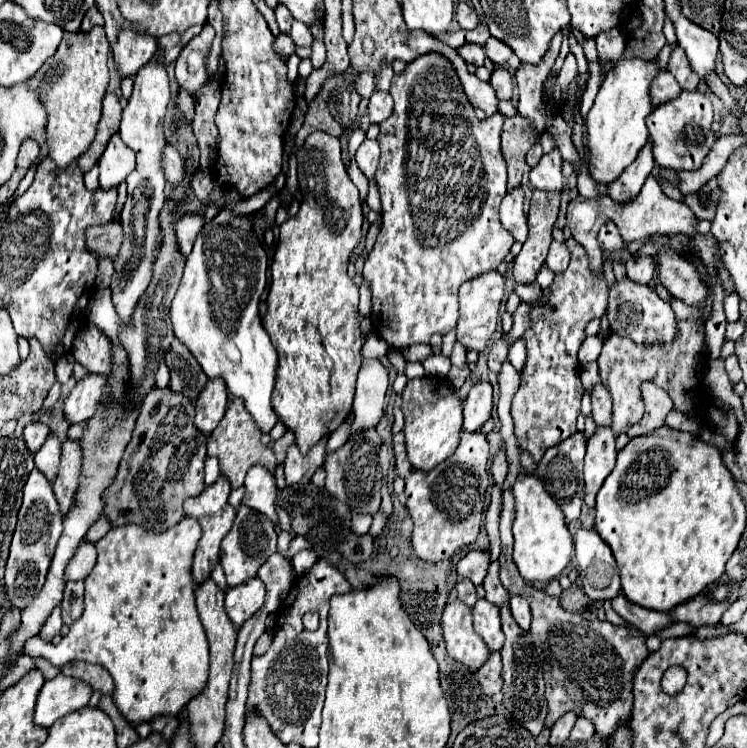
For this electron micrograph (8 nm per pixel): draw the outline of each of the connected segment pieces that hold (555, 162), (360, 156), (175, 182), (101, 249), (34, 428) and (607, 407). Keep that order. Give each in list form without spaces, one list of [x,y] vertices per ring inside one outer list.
[[[554,150],[540,158],[538,166],[530,172],[530,184],[540,190],[548,192],[562,192],[564,188],[564,176],[562,176],[562,156],[560,150]]]
[[[364,140],[354,158],[356,158],[356,164],[358,164],[360,172],[368,180],[372,180],[374,172],[376,172],[376,166],[378,166],[378,160],[380,160],[380,146],[378,146],[378,142],[376,140]]]
[[[168,144],[168,152],[164,152],[164,172],[166,172],[166,180],[172,186],[180,186],[184,182],[186,170],[184,170],[184,160],[178,154],[178,150],[174,148],[174,144]]]
[[[110,222],[106,226],[100,226],[98,232],[96,232],[96,228],[88,230],[88,246],[92,246],[92,250],[96,250],[102,258],[104,256],[112,256],[114,258],[118,254],[120,242],[122,242],[120,224]]]
[[[32,422],[24,428],[24,442],[32,452],[36,452],[46,442],[48,434],[50,434],[50,428],[44,422]]]
[[[598,384],[592,392],[592,420],[596,426],[610,426],[612,416],[612,398],[608,390]]]

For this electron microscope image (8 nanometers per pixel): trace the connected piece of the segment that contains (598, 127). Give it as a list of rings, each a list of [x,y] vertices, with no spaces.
[[[640,58],[632,60],[618,60],[616,68],[606,74],[604,84],[594,100],[594,106],[590,108],[586,116],[586,148],[590,152],[590,176],[598,184],[610,184],[626,166],[634,162],[638,156],[638,150],[648,142],[648,128],[646,128],[646,116],[652,112],[648,88],[650,82],[658,76],[658,64],[656,60],[644,62]]]

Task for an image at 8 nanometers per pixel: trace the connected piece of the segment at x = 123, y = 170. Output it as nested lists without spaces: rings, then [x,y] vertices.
[[[114,134],[98,160],[100,166],[100,190],[116,188],[134,170],[134,152],[126,148],[120,134]]]

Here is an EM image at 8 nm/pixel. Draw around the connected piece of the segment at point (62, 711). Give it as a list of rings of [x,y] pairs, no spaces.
[[[58,674],[56,678],[44,682],[36,698],[34,724],[42,728],[50,728],[58,718],[66,716],[68,712],[84,708],[90,696],[92,696],[90,686],[70,676]]]

